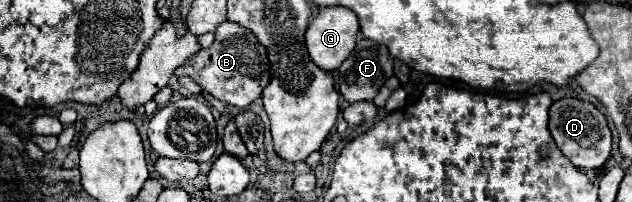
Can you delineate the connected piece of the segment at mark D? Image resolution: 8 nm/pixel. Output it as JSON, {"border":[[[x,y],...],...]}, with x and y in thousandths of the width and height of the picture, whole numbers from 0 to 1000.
{"border":[[[892,485],[877,505],[870,535],[870,653],[889,762],[921,842],[949,832],[965,782],[965,634],[959,614],[956,564],[934,505],[915,485]]]}

